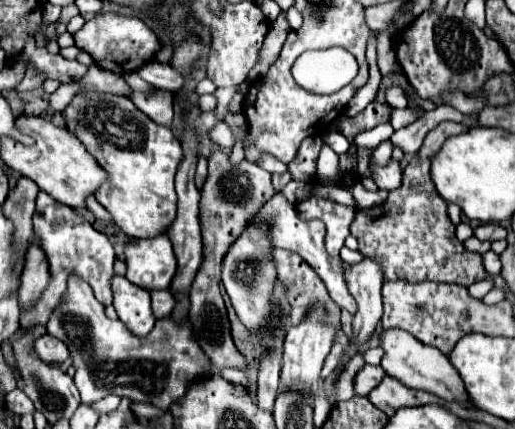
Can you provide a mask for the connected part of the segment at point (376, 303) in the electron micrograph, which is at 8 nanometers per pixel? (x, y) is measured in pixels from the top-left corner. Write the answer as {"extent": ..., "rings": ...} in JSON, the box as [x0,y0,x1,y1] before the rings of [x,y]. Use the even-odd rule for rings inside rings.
{"extent":[346,258,384,342],"rings":[[[364,258],[360,264],[354,264],[346,272],[348,290],[358,304],[358,312],[354,314],[354,336],[360,342],[366,342],[374,332],[380,316],[382,316],[382,298],[380,288],[384,282],[382,266],[376,260]]]}

